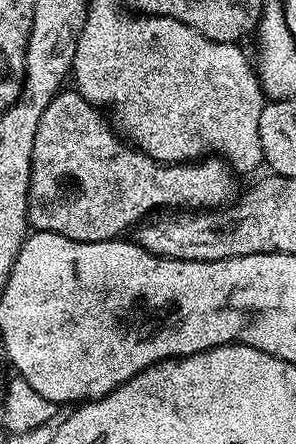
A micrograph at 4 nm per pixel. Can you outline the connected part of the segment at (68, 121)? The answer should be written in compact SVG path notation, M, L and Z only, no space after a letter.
M62 89L58 91L47 105L47 109L43 109L43 117L39 117L39 125L35 129L33 156L31 157L31 177L29 178L29 196L27 197L29 226L33 231L59 233L71 241L79 241L80 243L107 241L108 239L124 236L126 234L124 231L128 227L130 229L136 228L138 224L148 220L154 213L161 213L166 209L216 209L226 206L234 198L233 178L235 178L235 175L224 159L220 157L202 157L188 163L160 163L151 157L147 157L139 148L134 147L132 143L122 138L115 130L114 124L108 118L105 120L101 115L104 114L98 107L93 103L88 103L76 89L69 89L69 91L68 89Z

